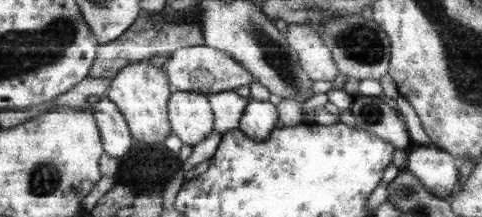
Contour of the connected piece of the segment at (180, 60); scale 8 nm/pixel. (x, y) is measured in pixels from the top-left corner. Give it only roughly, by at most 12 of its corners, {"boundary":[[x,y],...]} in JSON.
{"boundary":[[181,47],[162,66],[173,90],[215,94],[256,77],[228,52]]}

